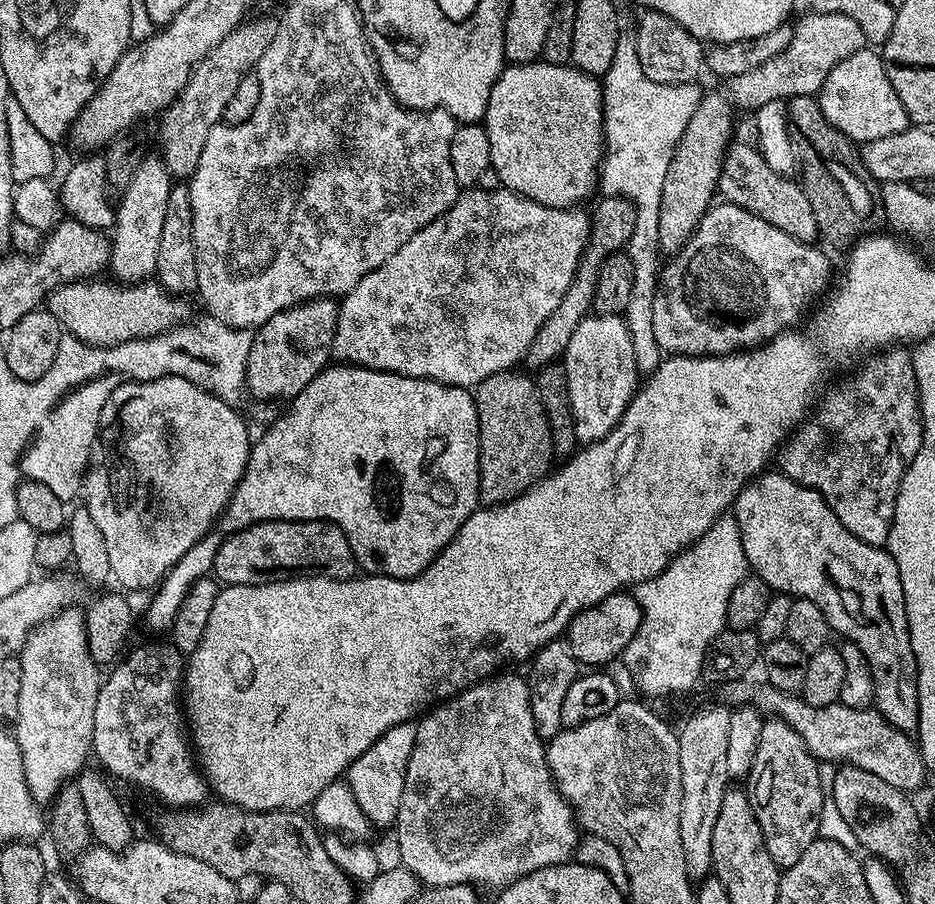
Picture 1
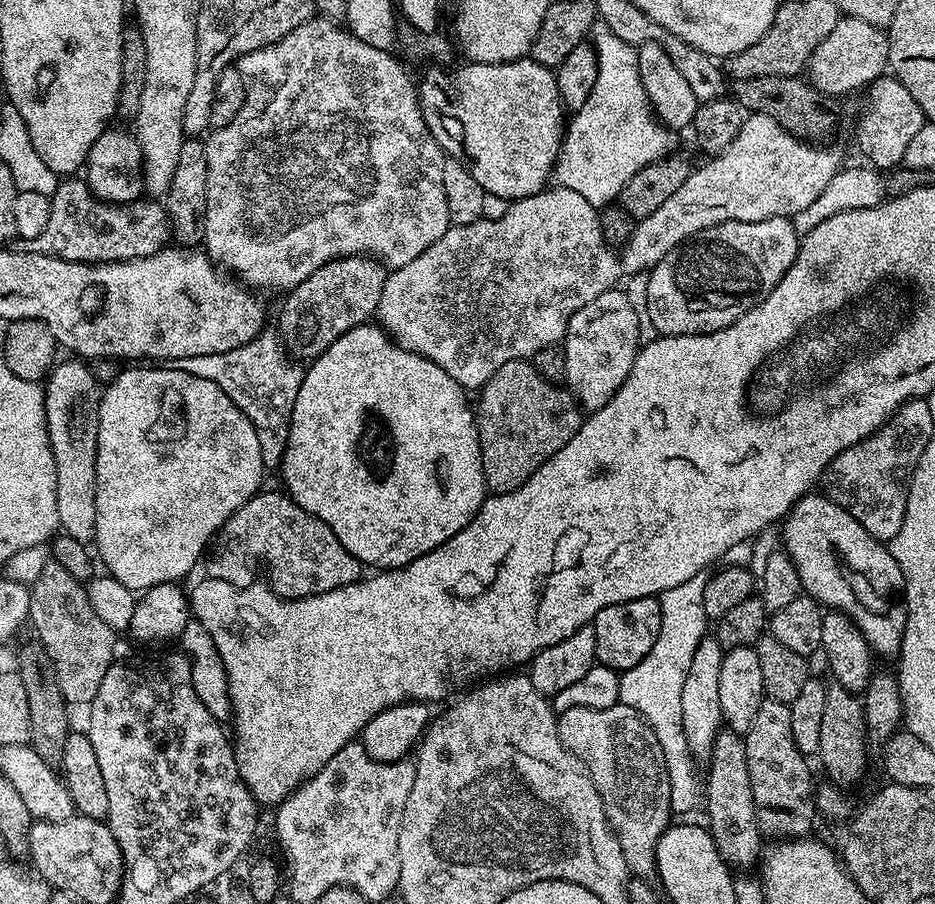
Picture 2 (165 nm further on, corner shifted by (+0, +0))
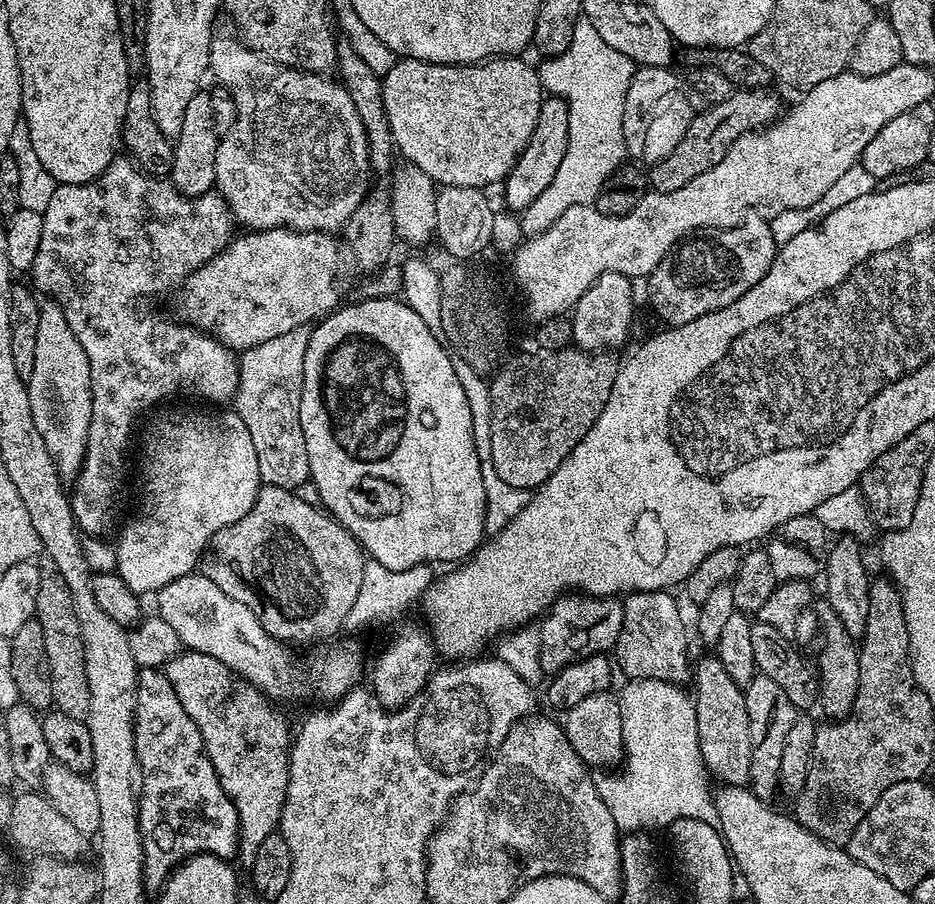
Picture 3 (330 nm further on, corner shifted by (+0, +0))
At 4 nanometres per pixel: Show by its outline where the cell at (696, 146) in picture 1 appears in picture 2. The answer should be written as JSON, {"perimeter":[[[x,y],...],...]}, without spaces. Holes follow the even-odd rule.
{"perimeter":[[[844,16],[818,42],[818,50],[808,60],[806,79],[812,87],[822,95],[835,98],[847,92],[865,89],[879,76],[885,75],[888,68],[888,33],[878,26],[870,26],[870,22],[862,22],[862,18]]]}

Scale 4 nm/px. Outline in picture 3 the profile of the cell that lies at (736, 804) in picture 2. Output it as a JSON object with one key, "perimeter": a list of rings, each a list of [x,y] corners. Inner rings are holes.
{"perimeter":[[[714,654],[695,661],[691,683],[696,683],[694,703],[698,722],[698,746],[705,769],[713,777],[720,779],[721,785],[737,784],[744,786],[750,778],[750,718],[746,714],[744,688],[726,674],[726,666]]]}

